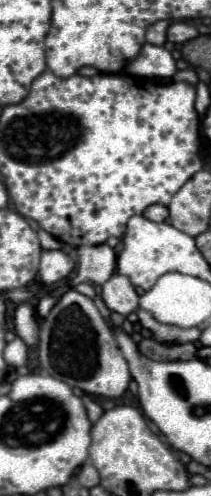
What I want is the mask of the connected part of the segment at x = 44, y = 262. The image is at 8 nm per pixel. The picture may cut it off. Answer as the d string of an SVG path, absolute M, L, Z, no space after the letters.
M42 251L38 281L44 287L52 287L56 281L68 277L74 265L76 265L76 259L66 255L64 251Z

